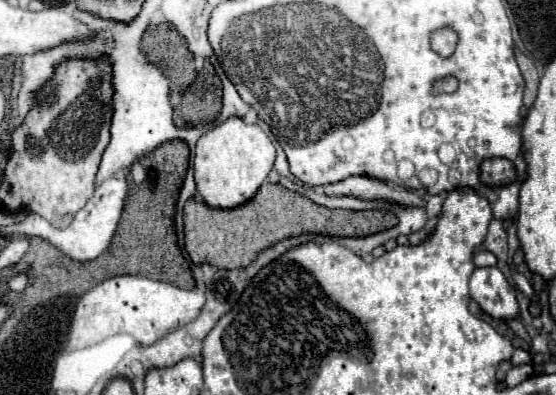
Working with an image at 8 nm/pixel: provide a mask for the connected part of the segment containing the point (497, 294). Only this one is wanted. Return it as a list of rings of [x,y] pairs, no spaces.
[[[497,267],[475,269],[469,281],[471,297],[493,319],[519,319],[515,289]]]

